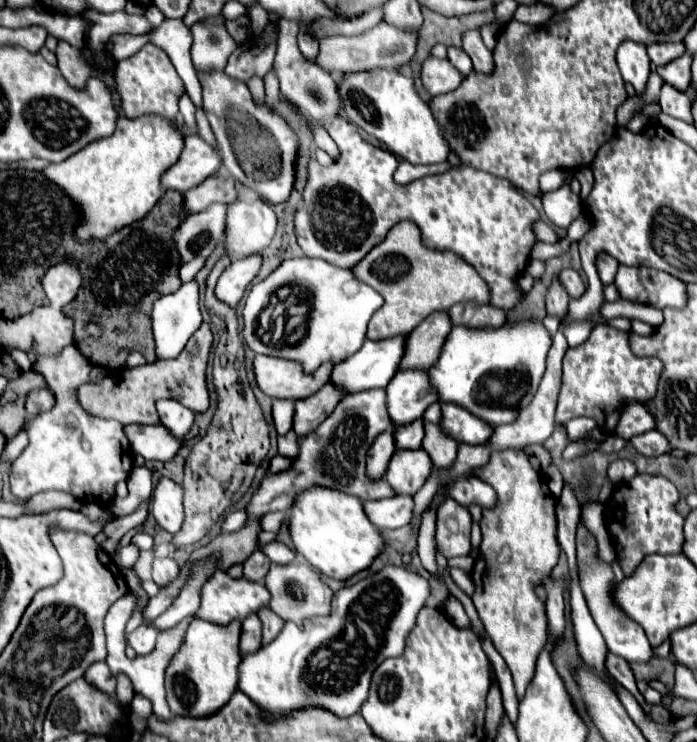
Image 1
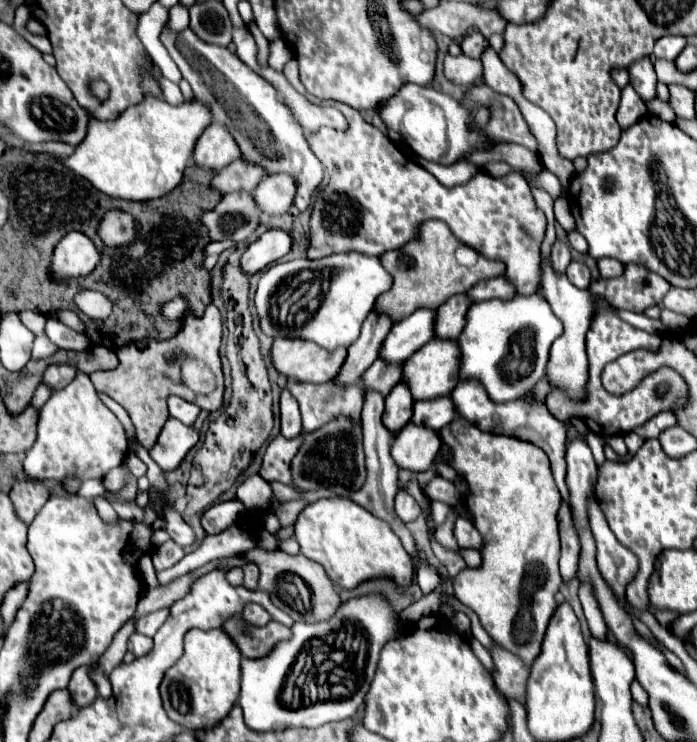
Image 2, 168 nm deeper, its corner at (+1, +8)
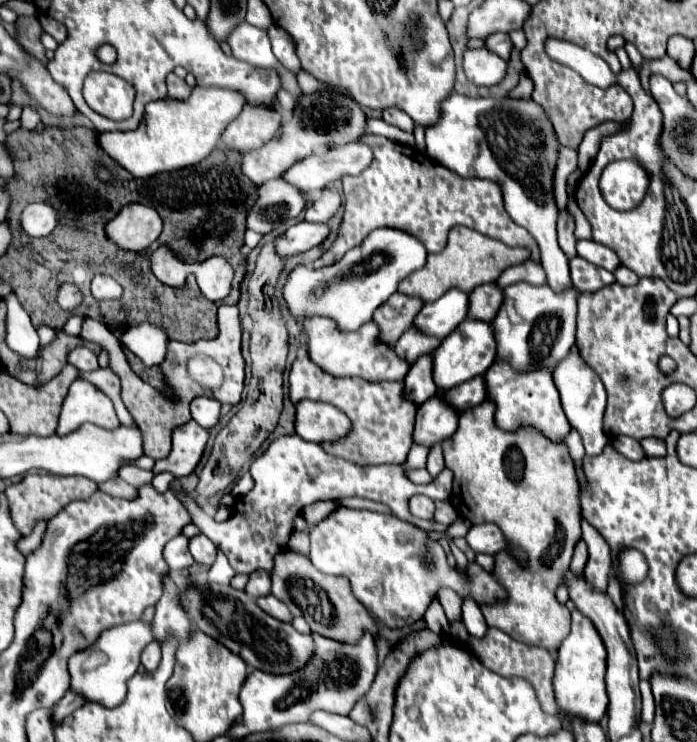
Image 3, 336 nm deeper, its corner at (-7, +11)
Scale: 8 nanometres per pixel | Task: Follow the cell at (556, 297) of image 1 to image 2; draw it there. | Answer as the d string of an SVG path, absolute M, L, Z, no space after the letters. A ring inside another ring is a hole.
M556 238L556 242L552 244L552 254L550 254L550 258L552 258L552 266L556 268L556 272L560 272L560 274L564 274L566 272L566 266L570 264L570 246L564 242L564 240L558 240Z

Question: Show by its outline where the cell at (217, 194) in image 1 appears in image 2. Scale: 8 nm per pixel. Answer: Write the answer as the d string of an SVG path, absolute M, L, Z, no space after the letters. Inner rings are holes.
M240 158L240 160L224 166L218 172L218 176L212 180L212 186L216 190L220 190L222 194L238 192L238 190L250 190L252 192L264 176L268 176L268 172L262 166Z

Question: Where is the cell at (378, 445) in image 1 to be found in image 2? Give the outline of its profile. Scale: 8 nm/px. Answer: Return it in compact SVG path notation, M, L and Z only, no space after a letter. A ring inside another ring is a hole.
M400 380L386 396L386 410L382 416L384 426L390 432L398 432L412 418L412 408L414 408L414 400L408 390L408 384L404 380Z

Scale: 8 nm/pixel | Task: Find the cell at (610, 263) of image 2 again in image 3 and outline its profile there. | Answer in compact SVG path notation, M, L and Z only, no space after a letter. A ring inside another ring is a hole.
M624 265L616 267L614 277L616 277L616 281L618 281L620 285L636 285L636 283L638 283L638 275L632 273L632 269L628 269L628 267L624 267Z

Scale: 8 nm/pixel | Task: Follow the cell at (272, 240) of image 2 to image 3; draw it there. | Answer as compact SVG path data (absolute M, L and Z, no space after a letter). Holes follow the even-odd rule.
M296 223L286 233L276 239L276 253L280 257L292 257L304 253L316 245L320 245L328 235L328 227L324 223Z

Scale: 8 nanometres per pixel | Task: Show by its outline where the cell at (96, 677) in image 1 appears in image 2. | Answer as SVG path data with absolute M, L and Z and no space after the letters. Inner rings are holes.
M86 666L74 670L74 674L70 678L70 684L68 684L68 690L70 690L72 704L76 708L88 706L98 696L96 686L92 684L92 680L88 680L88 668Z

